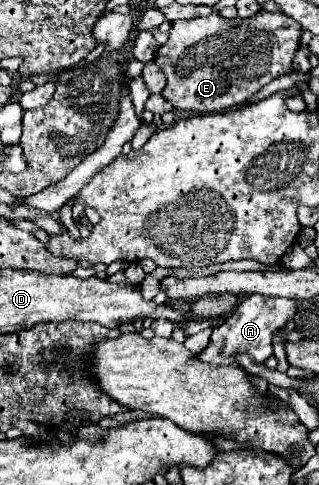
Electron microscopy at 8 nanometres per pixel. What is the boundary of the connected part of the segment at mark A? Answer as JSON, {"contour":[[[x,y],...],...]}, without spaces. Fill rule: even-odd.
{"contour":[[[250,295],[246,297],[236,311],[212,331],[208,347],[198,355],[202,361],[210,365],[228,365],[236,361],[236,355],[248,353],[254,361],[264,363],[272,355],[272,337],[278,329],[282,329],[288,321],[294,319],[296,309],[302,301],[298,299],[286,299],[286,297],[266,297],[266,295]]]}

